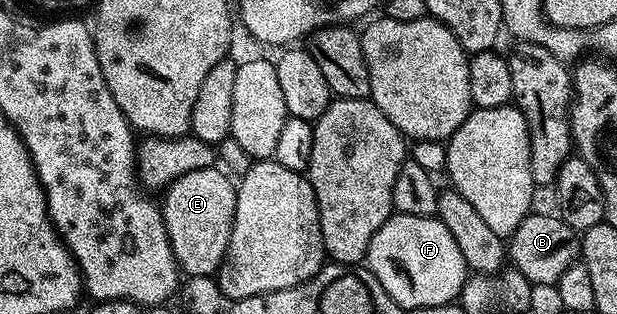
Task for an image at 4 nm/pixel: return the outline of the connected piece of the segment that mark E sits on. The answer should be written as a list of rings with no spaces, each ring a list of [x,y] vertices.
[[[218,167],[188,171],[167,185],[164,195],[160,208],[179,270],[190,277],[217,274],[226,257],[236,215],[238,190],[230,173]]]

